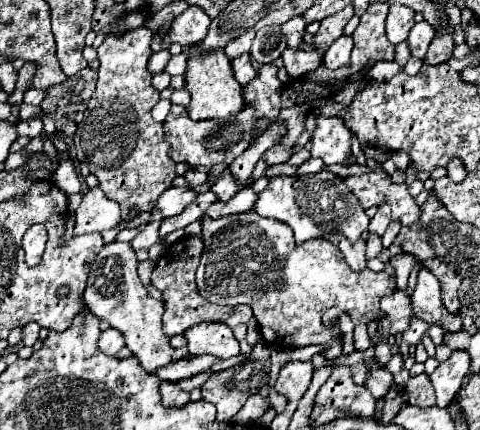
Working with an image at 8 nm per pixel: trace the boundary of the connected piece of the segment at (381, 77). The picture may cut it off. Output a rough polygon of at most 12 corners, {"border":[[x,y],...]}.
{"border":[[377,62],[369,78],[377,82],[391,80],[403,66],[397,62]]}

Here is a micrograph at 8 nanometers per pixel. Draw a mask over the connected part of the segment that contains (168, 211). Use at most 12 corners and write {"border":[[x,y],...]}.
{"border":[[169,188],[157,206],[165,218],[181,214],[197,198],[191,188]]}

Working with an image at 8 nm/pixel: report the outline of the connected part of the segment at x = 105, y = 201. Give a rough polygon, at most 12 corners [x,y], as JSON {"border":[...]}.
{"border":[[91,188],[75,212],[75,234],[117,226],[119,206]]}

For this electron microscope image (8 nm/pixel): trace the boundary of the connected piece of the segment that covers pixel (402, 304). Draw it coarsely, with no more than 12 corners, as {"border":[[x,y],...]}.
{"border":[[403,290],[381,300],[391,320],[391,336],[405,332],[413,318],[409,294]]}

